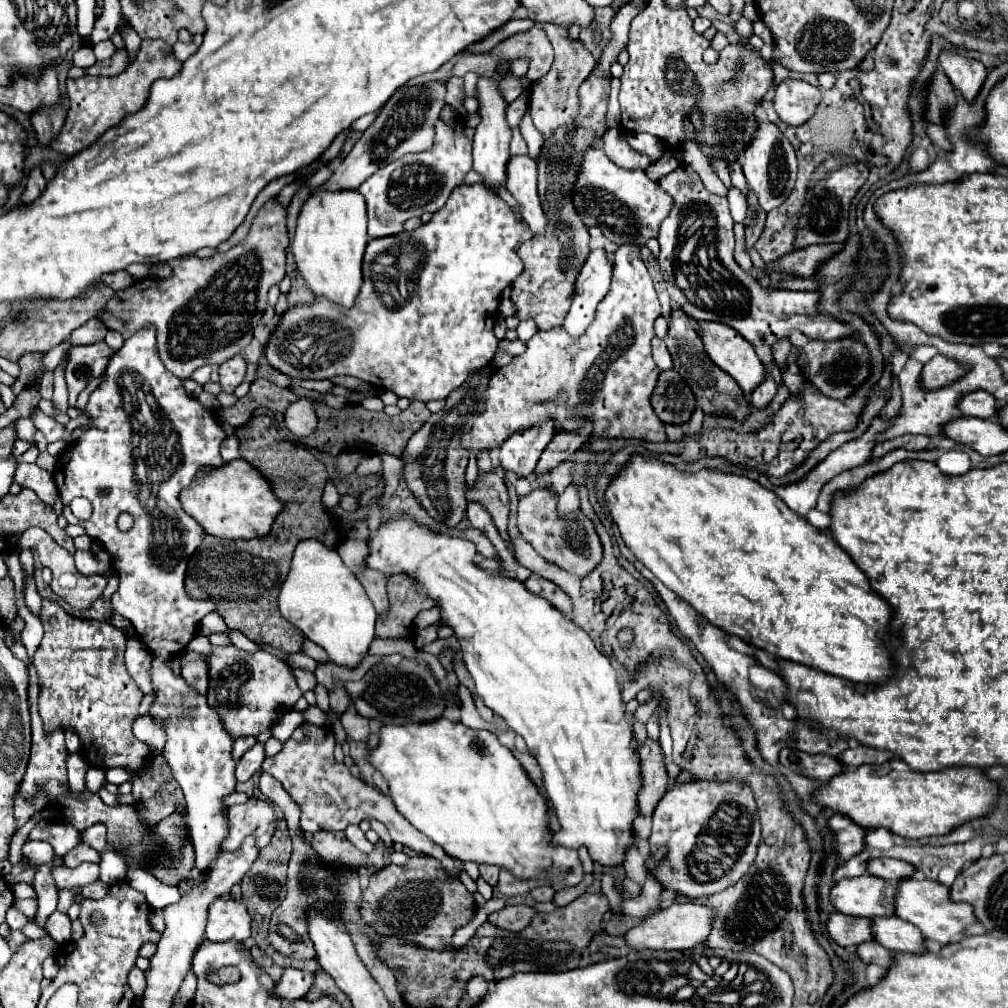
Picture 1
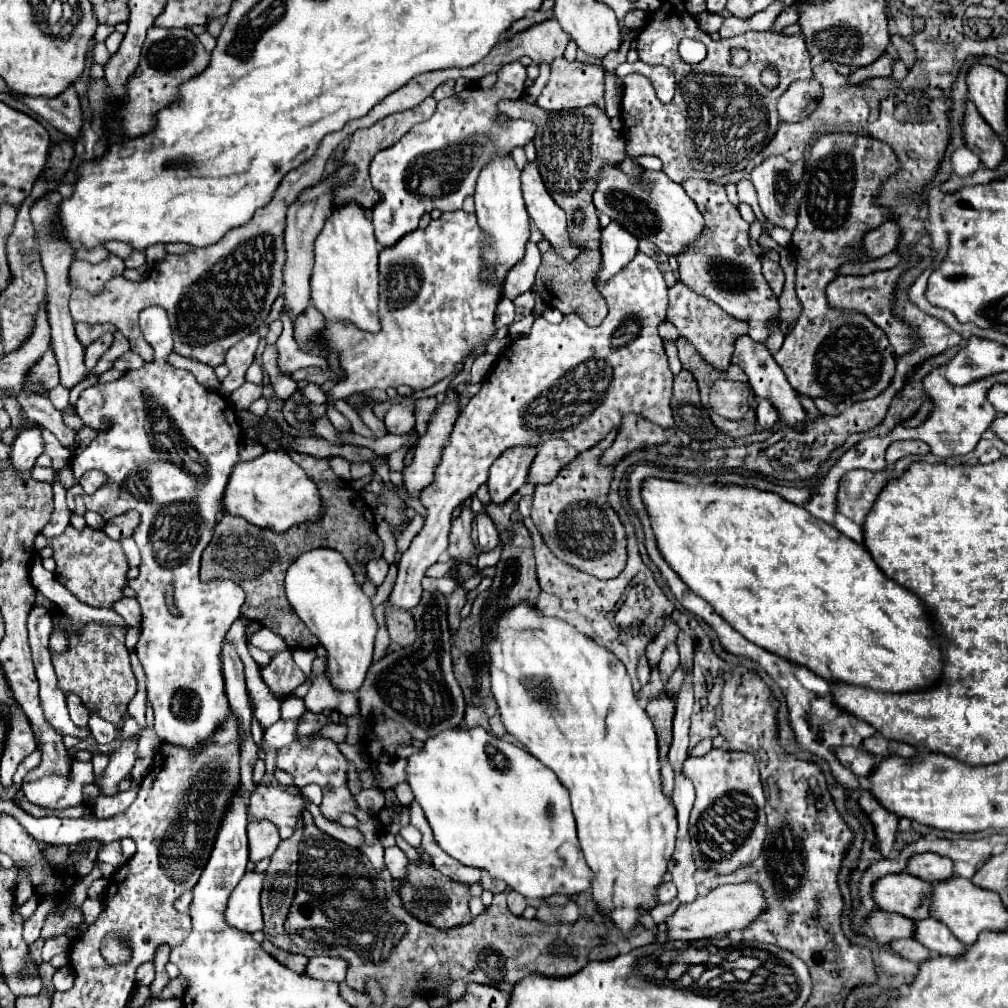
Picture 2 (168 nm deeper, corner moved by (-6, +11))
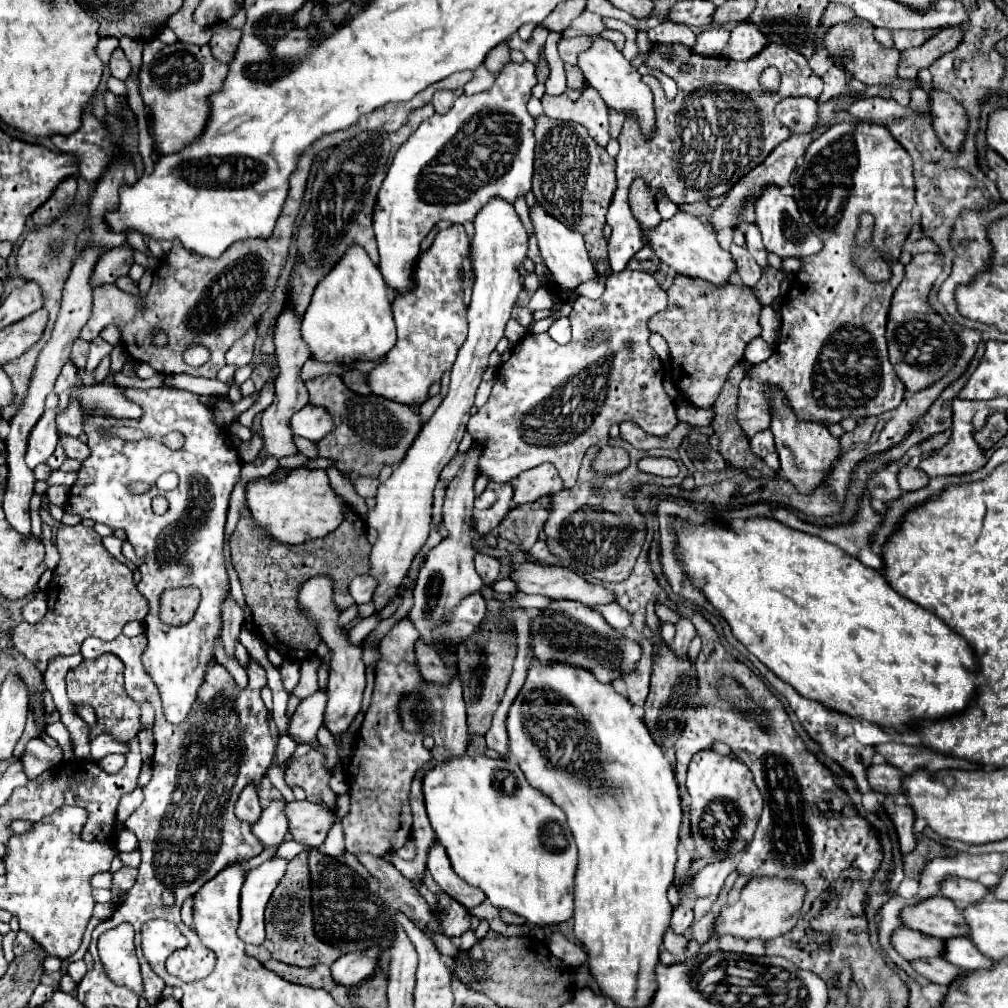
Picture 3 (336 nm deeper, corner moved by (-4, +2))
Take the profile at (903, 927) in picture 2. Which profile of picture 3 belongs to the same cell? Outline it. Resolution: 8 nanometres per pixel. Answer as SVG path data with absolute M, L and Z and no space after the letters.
M901 926L893 932L891 944L905 960L937 958L943 952L943 940L927 936L927 934L919 934L919 932L909 930L905 926Z

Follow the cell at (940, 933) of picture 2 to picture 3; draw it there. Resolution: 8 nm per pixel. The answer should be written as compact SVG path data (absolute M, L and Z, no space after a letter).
M963 936L945 940L943 958L947 962L959 966L961 970L979 970L979 968L991 966L991 962L993 962L993 960L985 958L983 954L979 954L979 950L975 950L975 946L969 942L969 938L963 938Z

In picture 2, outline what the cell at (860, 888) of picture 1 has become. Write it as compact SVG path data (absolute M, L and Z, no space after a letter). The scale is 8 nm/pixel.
M901 873L887 875L881 881L877 881L873 887L873 897L879 909L919 921L931 917L931 903L929 907L921 907L927 899L931 901L931 891L931 883L925 883L909 873Z

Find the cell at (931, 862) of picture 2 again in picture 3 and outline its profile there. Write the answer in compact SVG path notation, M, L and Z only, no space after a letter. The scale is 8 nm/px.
M947 876L941 882L941 896L957 902L959 906L969 906L971 902L977 902L979 898L987 896L987 888L975 880L967 880L967 878L959 878L959 876Z

